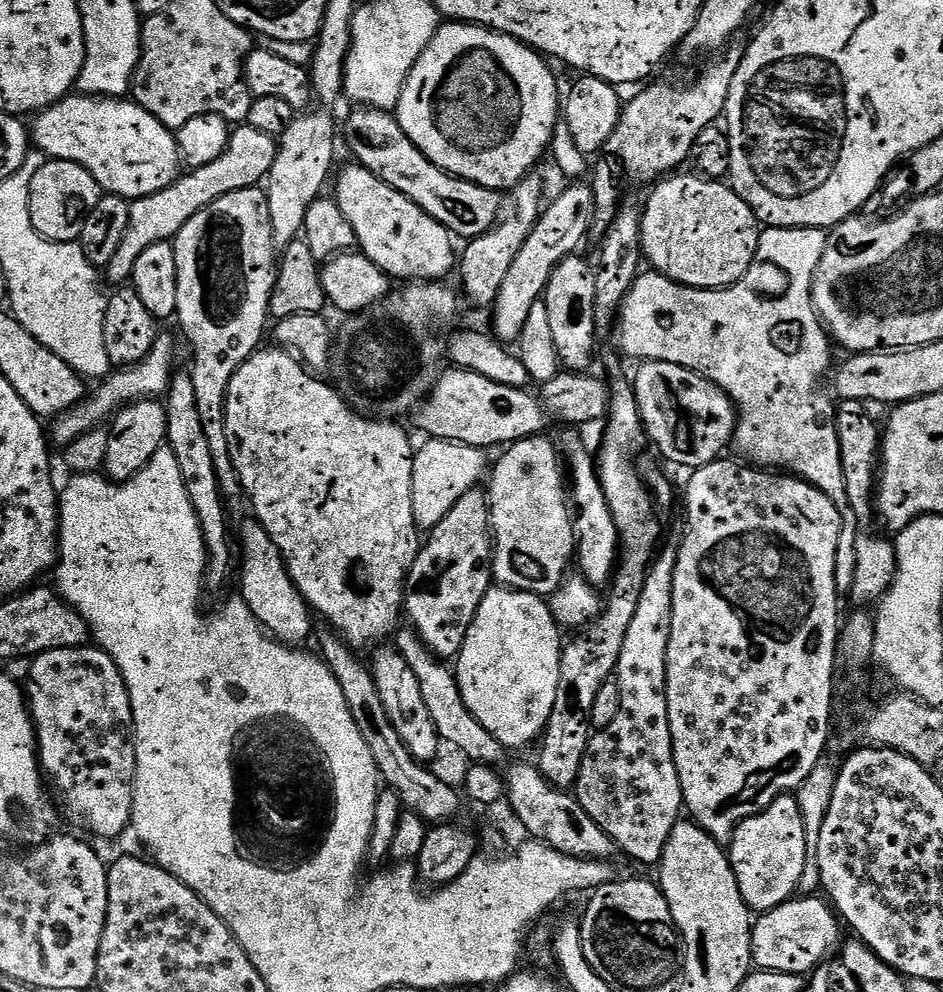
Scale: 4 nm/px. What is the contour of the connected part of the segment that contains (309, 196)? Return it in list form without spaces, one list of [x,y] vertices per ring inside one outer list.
[[[311,112],[297,115],[290,126],[286,126],[284,133],[278,137],[274,166],[270,166],[268,171],[266,191],[270,206],[270,226],[276,247],[280,250],[303,233],[306,210],[310,210],[315,200],[321,199],[323,192],[320,191],[323,190],[328,175],[329,180],[333,175],[338,124],[324,112]]]

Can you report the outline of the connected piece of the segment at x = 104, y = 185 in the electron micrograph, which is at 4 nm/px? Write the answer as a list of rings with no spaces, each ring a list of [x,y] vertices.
[[[69,94],[57,104],[50,104],[30,124],[30,140],[45,157],[69,160],[82,166],[109,196],[120,196],[129,202],[166,190],[181,175],[182,157],[176,147],[173,129],[162,126],[154,114],[128,98],[101,98],[87,94]]]

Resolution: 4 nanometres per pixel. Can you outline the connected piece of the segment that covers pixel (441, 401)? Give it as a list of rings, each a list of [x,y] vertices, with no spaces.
[[[464,368],[449,369],[435,377],[432,391],[419,409],[416,424],[425,432],[425,437],[488,450],[491,444],[507,446],[545,431],[544,408],[531,396],[531,391],[490,382],[490,378],[482,378],[482,374]]]

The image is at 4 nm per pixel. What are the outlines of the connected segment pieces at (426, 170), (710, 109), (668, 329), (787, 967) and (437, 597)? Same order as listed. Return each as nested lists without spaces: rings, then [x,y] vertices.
[[[367,106],[353,107],[348,121],[342,124],[342,136],[348,139],[348,148],[357,156],[359,167],[380,176],[394,190],[410,198],[430,218],[447,228],[453,237],[471,238],[495,228],[498,223],[496,211],[500,208],[501,193],[494,188],[484,188],[460,176],[451,176],[435,164],[431,164],[410,142],[402,130],[400,121],[391,111]]]
[[[729,44],[715,58],[709,59],[705,63],[709,64],[701,70],[700,77],[693,84],[671,84],[668,80],[649,83],[644,86],[649,88],[641,87],[641,92],[629,104],[627,101],[623,105],[618,126],[604,147],[605,160],[597,166],[596,173],[594,168],[590,176],[590,187],[596,199],[594,228],[597,233],[607,232],[614,222],[625,191],[624,172],[640,184],[651,185],[683,169],[680,167],[689,163],[698,134],[713,127],[719,121],[716,119],[725,115],[730,82],[734,82],[734,74],[738,74],[738,66],[744,57],[744,48],[738,44]]]
[[[765,227],[760,233],[756,261],[741,280],[728,288],[688,288],[666,278],[661,272],[641,271],[622,302],[620,315],[616,317],[614,341],[617,344],[615,347],[629,361],[670,362],[689,368],[718,386],[721,392],[727,394],[734,409],[734,448],[741,452],[739,455],[749,465],[761,470],[783,470],[832,497],[841,522],[838,550],[834,554],[834,582],[837,593],[848,594],[852,591],[854,570],[858,566],[858,521],[846,494],[846,478],[841,473],[842,454],[836,429],[837,405],[832,404],[833,397],[827,391],[824,393],[820,389],[824,375],[826,380],[833,367],[834,344],[824,321],[817,316],[812,301],[812,279],[818,259],[816,236],[818,232],[814,228]]]
[[[821,897],[793,898],[755,919],[752,927],[753,965],[765,972],[811,973],[839,945],[840,928],[835,911]]]
[[[471,490],[462,494],[458,502],[427,533],[426,539],[420,545],[420,553],[416,561],[408,569],[408,579],[404,590],[403,611],[410,621],[411,627],[420,635],[422,642],[434,655],[441,658],[455,658],[460,655],[466,634],[472,625],[474,614],[482,602],[482,598],[493,587],[492,553],[494,541],[492,538],[492,516],[488,512],[488,497],[483,491]]]

